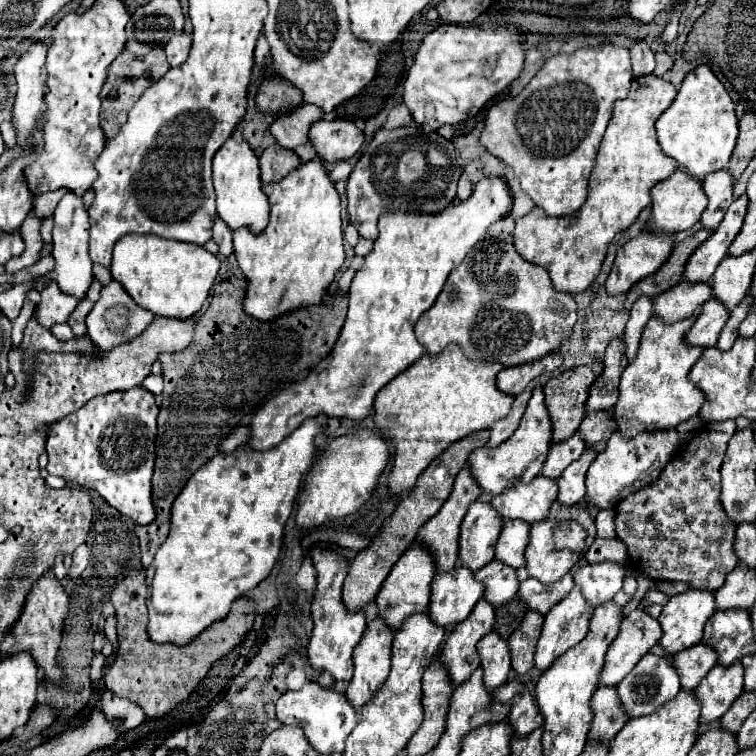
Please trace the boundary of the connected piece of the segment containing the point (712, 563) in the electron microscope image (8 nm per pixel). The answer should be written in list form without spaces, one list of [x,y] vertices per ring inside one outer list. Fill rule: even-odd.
[[[735,420],[703,426],[699,432],[695,432],[697,436],[691,436],[685,444],[681,444],[675,458],[663,468],[653,484],[629,494],[619,502],[615,514],[617,538],[627,546],[631,566],[637,572],[655,582],[691,580],[691,588],[721,588],[725,576],[737,566],[737,556],[733,554],[735,526],[733,522],[729,522],[725,510],[721,510],[719,500],[719,468],[727,450],[727,442],[733,438],[735,432]]]

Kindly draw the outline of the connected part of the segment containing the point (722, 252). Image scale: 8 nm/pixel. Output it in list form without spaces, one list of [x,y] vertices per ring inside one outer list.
[[[741,196],[729,206],[719,228],[689,256],[689,260],[685,264],[685,272],[683,272],[685,282],[703,284],[703,282],[711,280],[719,262],[727,256],[729,244],[739,234],[745,212],[747,212],[747,196]]]

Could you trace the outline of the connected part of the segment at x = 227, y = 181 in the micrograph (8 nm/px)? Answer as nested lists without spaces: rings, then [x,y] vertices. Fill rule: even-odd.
[[[229,138],[213,158],[213,188],[217,194],[217,214],[229,228],[249,226],[255,234],[265,230],[269,222],[269,200],[261,190],[259,164],[251,146],[245,140]]]

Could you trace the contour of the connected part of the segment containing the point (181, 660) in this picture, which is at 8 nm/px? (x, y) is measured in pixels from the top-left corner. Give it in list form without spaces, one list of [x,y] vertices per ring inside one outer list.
[[[133,568],[111,592],[111,604],[117,614],[117,638],[119,652],[105,672],[105,688],[111,690],[119,698],[127,698],[139,704],[149,718],[163,716],[179,702],[183,702],[197,684],[205,678],[209,668],[229,652],[233,652],[243,636],[251,630],[255,620],[255,602],[247,596],[239,596],[225,618],[213,622],[209,630],[203,630],[193,642],[185,646],[177,644],[157,644],[147,634],[147,606],[145,606],[147,586],[145,586],[145,570]]]

